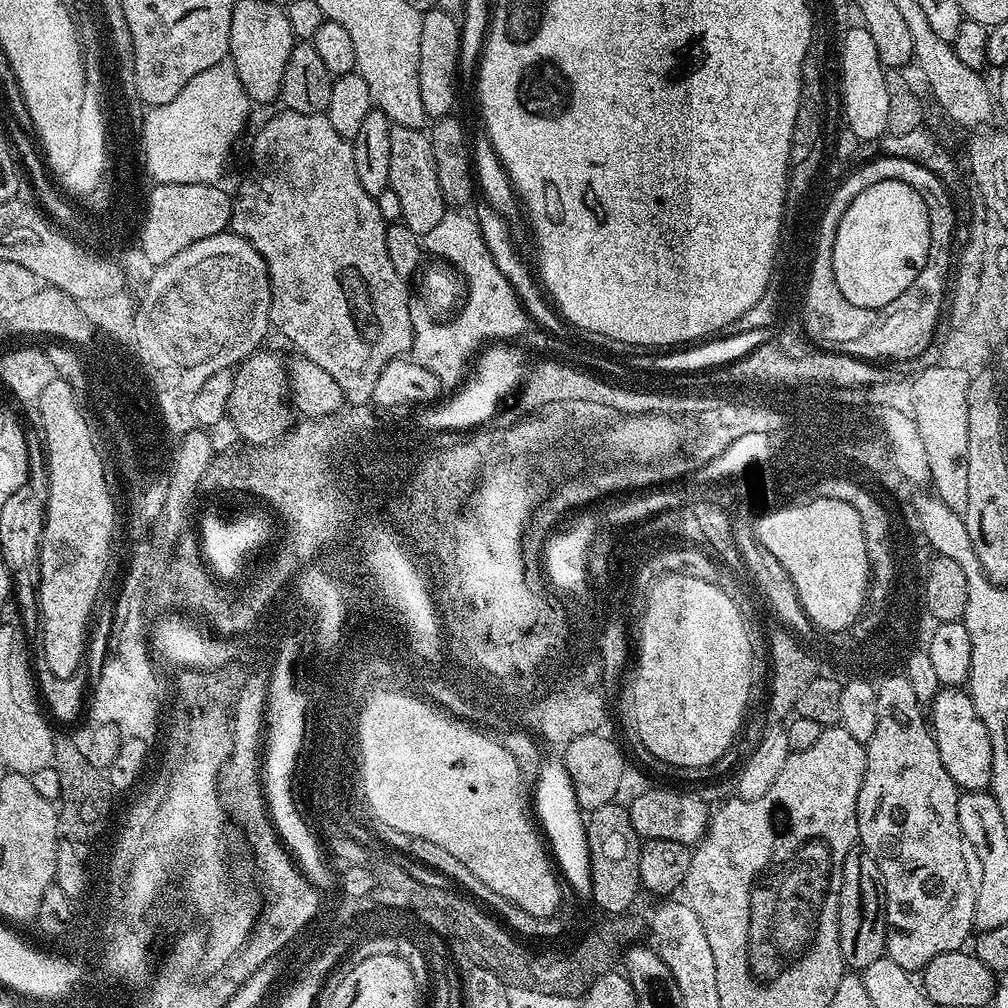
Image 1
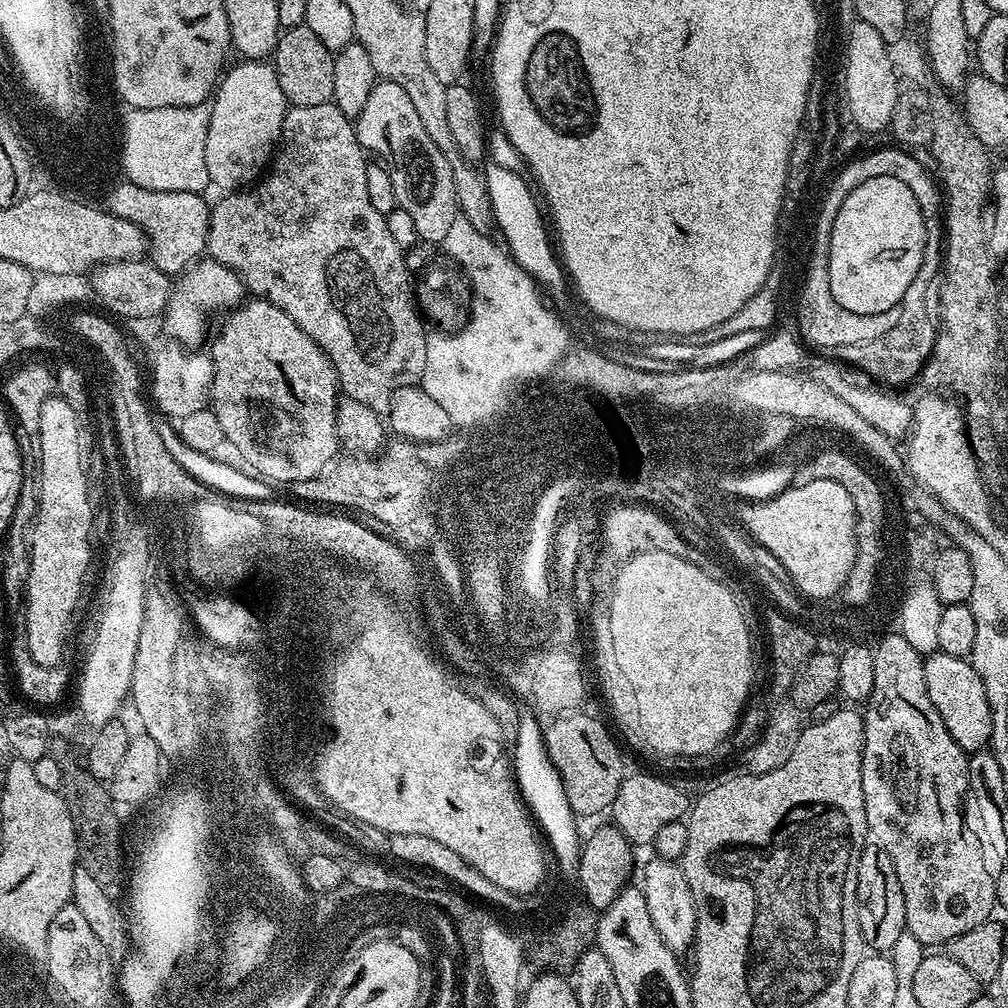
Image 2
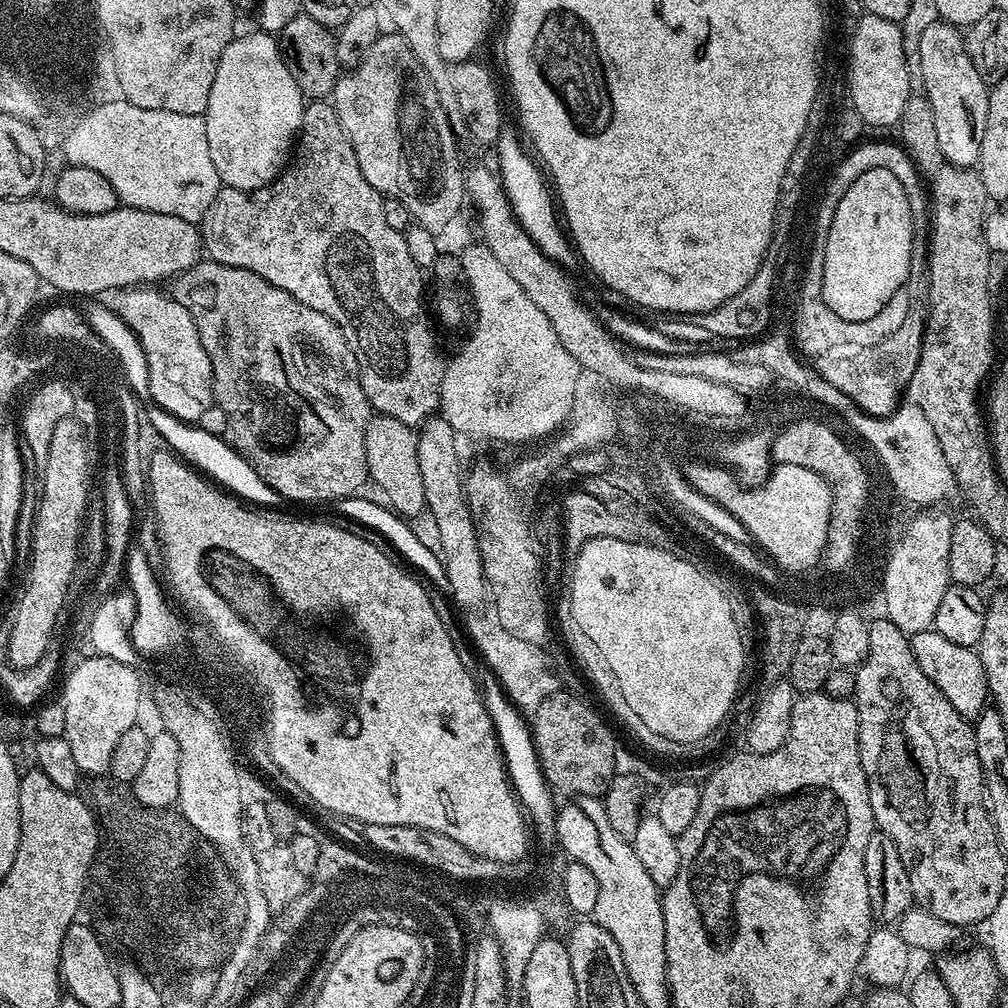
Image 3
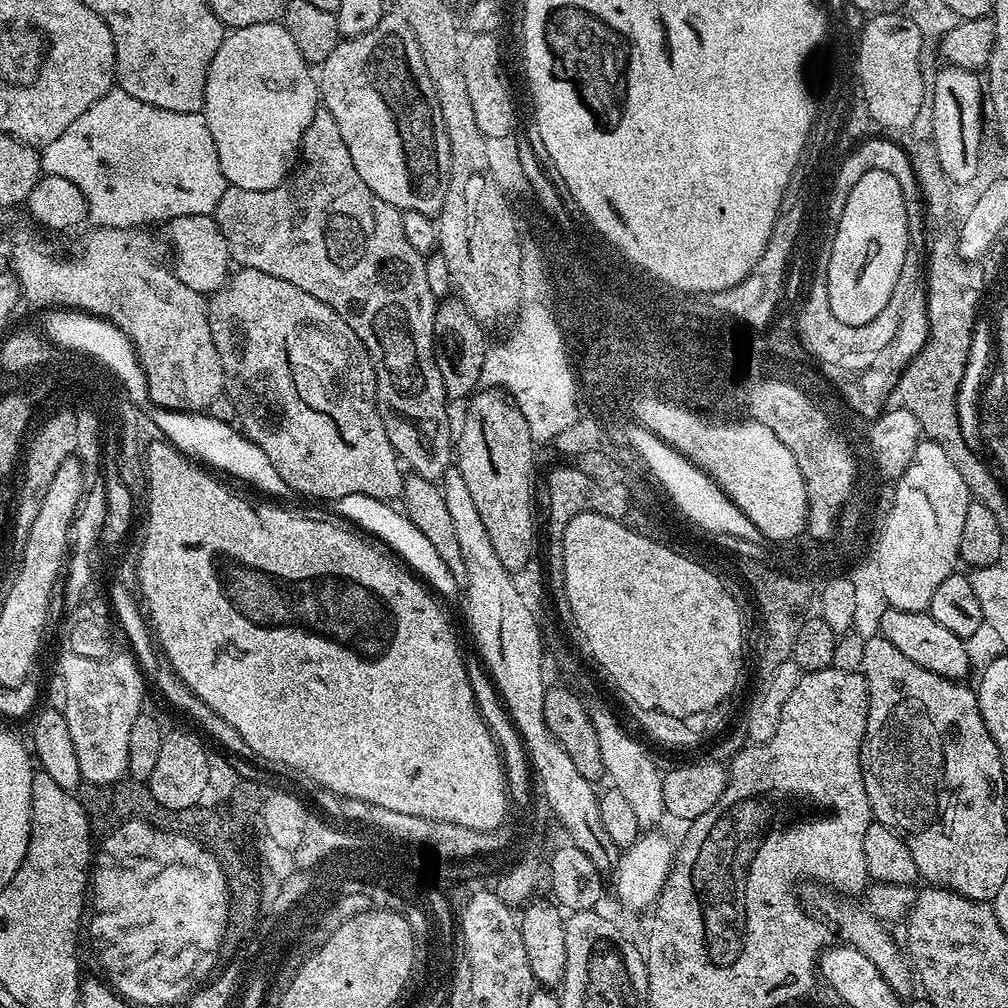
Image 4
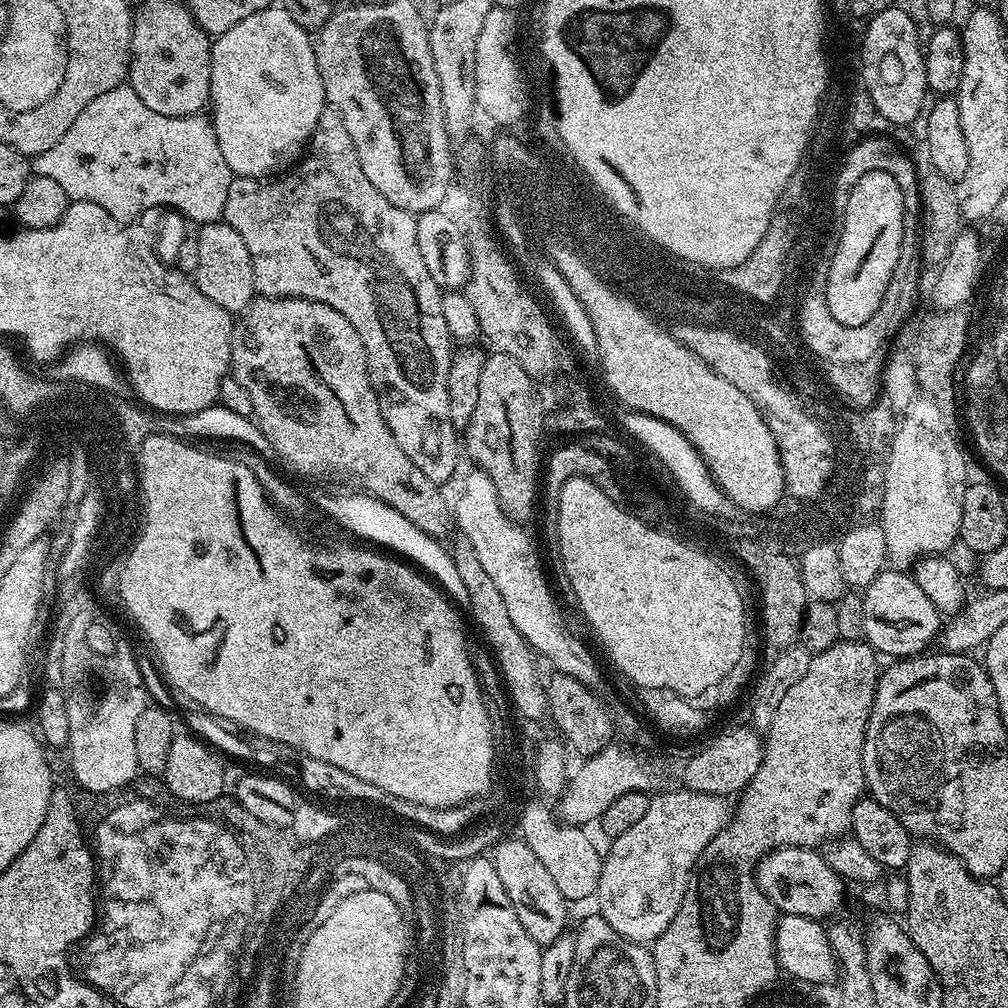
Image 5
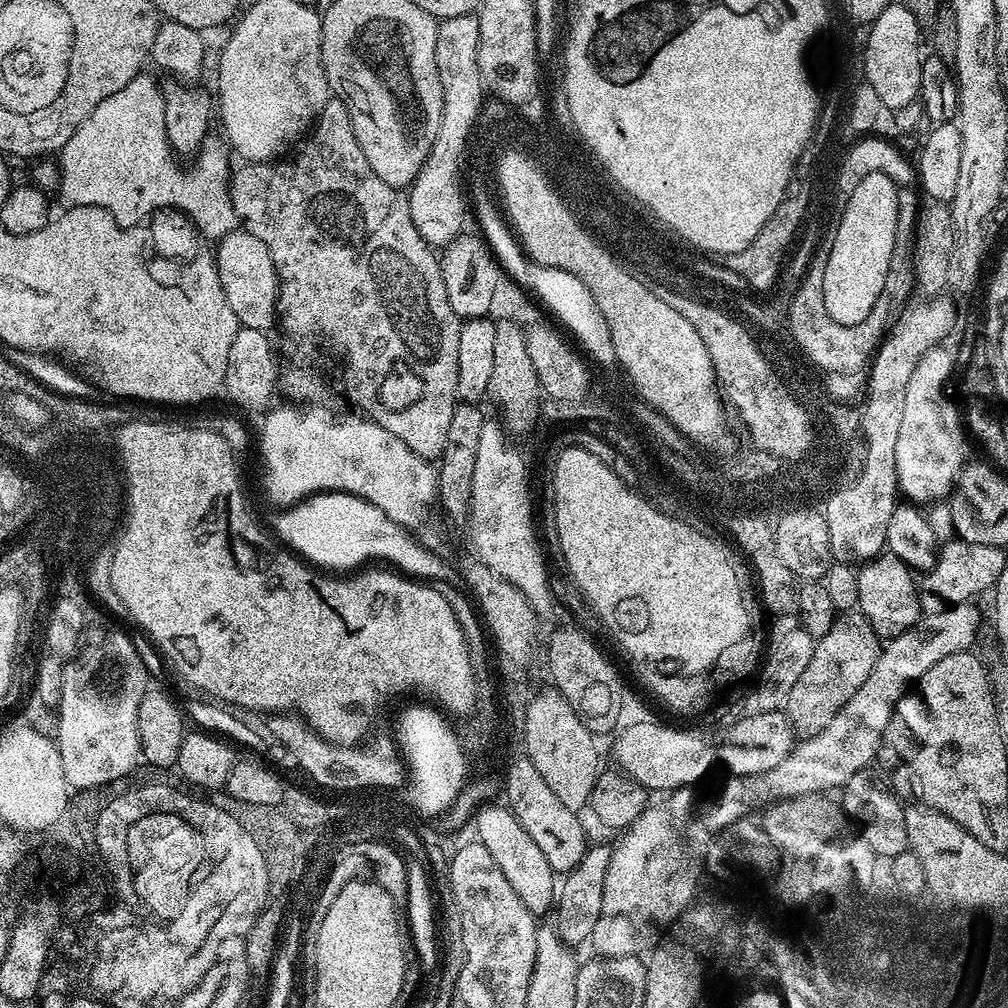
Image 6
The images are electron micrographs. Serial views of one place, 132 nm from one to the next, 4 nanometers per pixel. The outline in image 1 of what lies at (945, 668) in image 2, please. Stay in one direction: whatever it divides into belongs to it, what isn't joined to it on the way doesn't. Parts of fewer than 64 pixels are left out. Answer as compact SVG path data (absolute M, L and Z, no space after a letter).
M960 686L941 687L930 705L930 731L938 746L938 758L946 766L946 774L954 778L957 789L965 792L984 790L992 783L992 747L986 722L978 718L974 702Z

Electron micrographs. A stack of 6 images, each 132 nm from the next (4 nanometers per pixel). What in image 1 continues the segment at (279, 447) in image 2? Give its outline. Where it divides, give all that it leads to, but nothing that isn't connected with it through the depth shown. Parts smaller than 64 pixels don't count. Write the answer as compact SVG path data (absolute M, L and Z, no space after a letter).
M257 350L242 360L232 378L227 419L232 420L237 434L248 446L275 445L294 424L285 361L264 351Z

